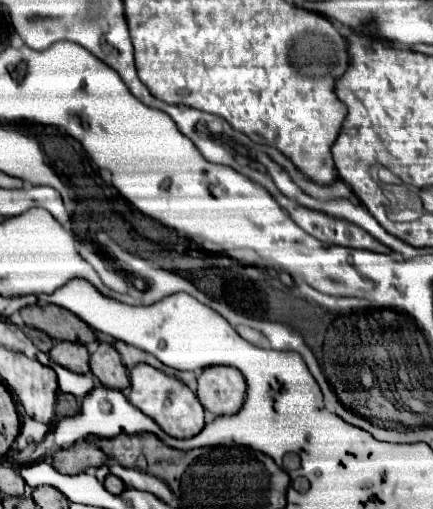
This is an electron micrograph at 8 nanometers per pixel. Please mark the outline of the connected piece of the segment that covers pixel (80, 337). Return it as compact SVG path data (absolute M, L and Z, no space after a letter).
M28 306L20 310L20 316L28 326L46 332L54 340L68 340L84 346L96 342L96 332L78 316L60 306Z

